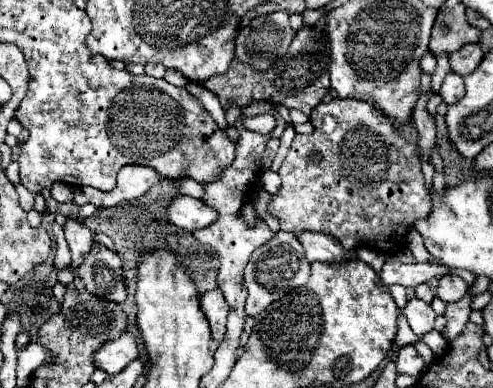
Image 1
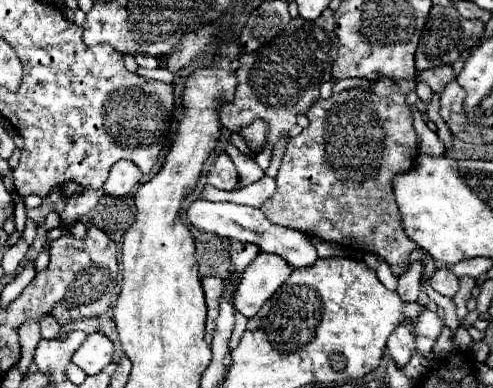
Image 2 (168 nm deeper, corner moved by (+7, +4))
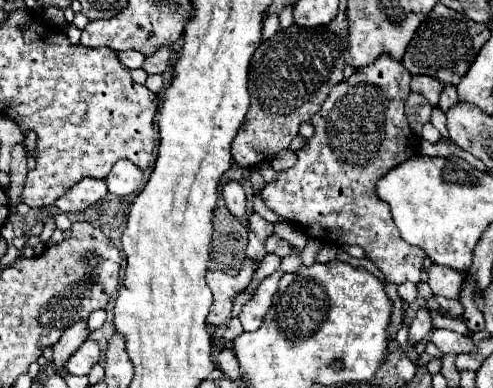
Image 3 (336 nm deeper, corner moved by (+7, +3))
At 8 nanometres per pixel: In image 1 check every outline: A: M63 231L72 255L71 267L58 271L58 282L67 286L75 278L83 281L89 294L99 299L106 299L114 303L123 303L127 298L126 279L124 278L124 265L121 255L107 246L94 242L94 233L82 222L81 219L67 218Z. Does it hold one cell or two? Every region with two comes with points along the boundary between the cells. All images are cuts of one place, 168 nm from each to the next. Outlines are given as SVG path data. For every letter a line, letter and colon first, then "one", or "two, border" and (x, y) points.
A: two, border (94, 242), (82, 261), (76, 267), (71, 267)

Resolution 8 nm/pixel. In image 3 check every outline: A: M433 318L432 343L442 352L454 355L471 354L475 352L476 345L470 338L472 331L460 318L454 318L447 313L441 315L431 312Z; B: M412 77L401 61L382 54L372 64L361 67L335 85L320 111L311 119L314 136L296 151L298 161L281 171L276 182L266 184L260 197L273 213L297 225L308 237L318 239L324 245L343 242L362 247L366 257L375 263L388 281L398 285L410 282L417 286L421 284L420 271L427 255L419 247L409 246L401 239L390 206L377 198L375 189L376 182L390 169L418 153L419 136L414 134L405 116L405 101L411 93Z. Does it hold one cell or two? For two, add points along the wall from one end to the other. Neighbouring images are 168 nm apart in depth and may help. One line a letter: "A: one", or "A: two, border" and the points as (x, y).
A: two, border (434, 328), (439, 327), (453, 330), (469, 337)
B: one

